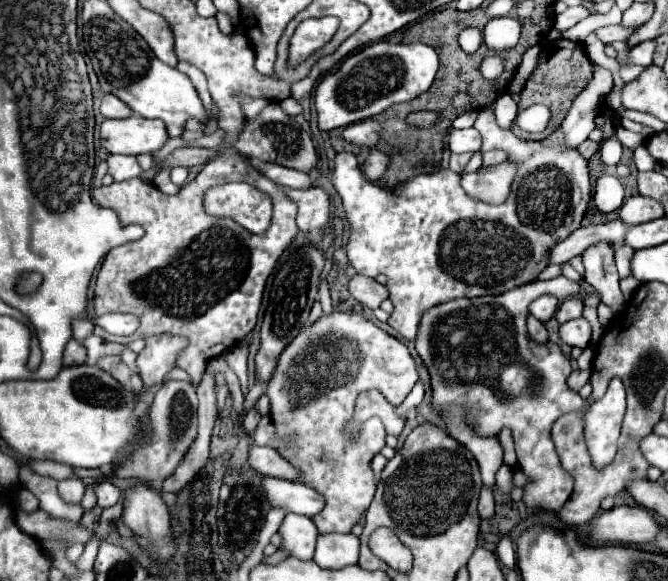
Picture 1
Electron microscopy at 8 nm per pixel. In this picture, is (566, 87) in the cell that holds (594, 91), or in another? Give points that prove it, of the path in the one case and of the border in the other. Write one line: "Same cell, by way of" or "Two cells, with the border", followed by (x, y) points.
Two cells, with the border (561, 126), (569, 108), (572, 106), (573, 100), (592, 80), (592, 64)

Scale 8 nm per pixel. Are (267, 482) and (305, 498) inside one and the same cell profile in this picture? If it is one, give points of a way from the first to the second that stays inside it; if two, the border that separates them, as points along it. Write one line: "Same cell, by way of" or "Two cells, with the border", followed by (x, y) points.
Same cell, by way of (286, 490)

